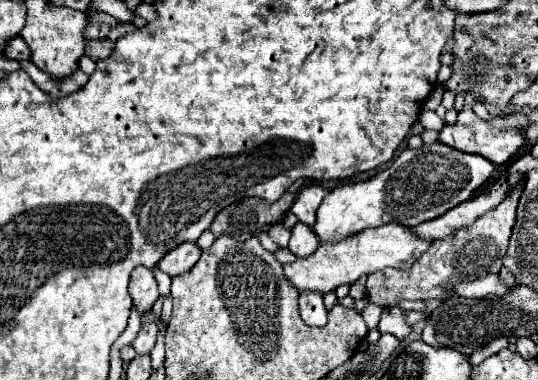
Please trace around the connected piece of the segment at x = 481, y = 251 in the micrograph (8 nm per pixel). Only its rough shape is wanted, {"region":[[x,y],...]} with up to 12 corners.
{"region":[[522,183],[410,269],[368,275],[368,301],[450,299],[448,281],[500,273]]}

